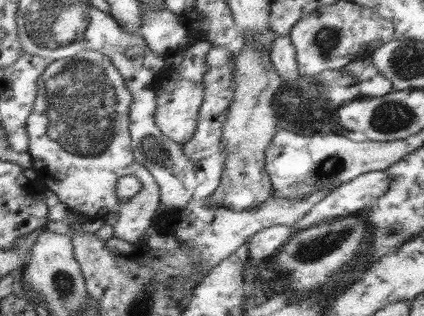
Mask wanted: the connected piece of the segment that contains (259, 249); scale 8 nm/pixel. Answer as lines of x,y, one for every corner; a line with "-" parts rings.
286,225
269,226
253,234
248,240
247,256
250,259
272,259
288,242
294,230

